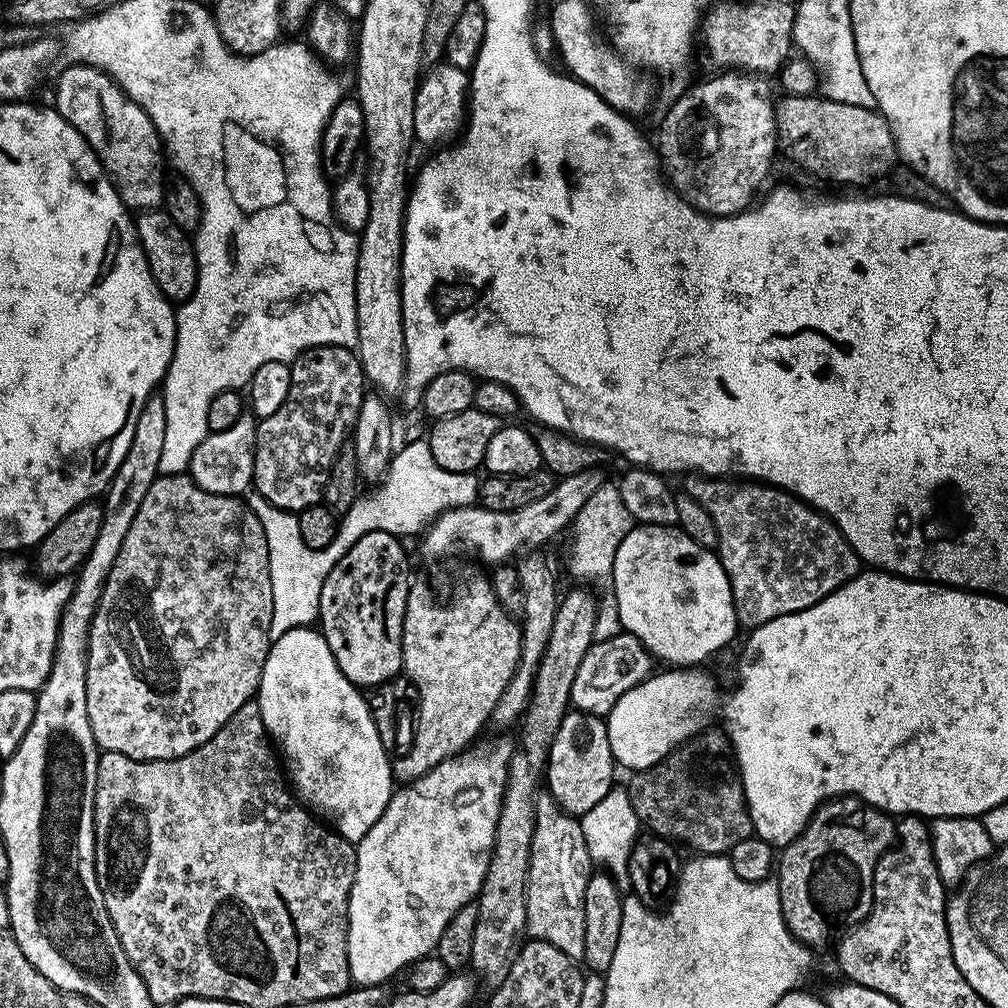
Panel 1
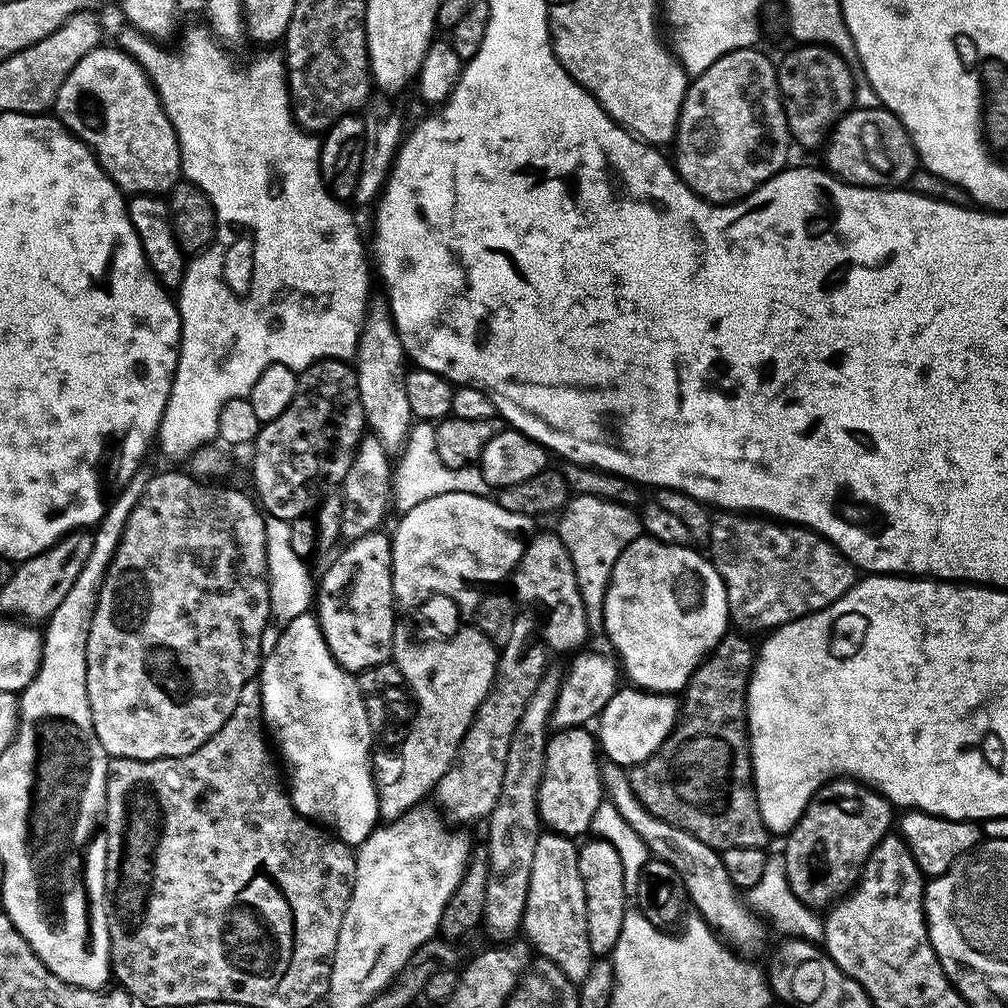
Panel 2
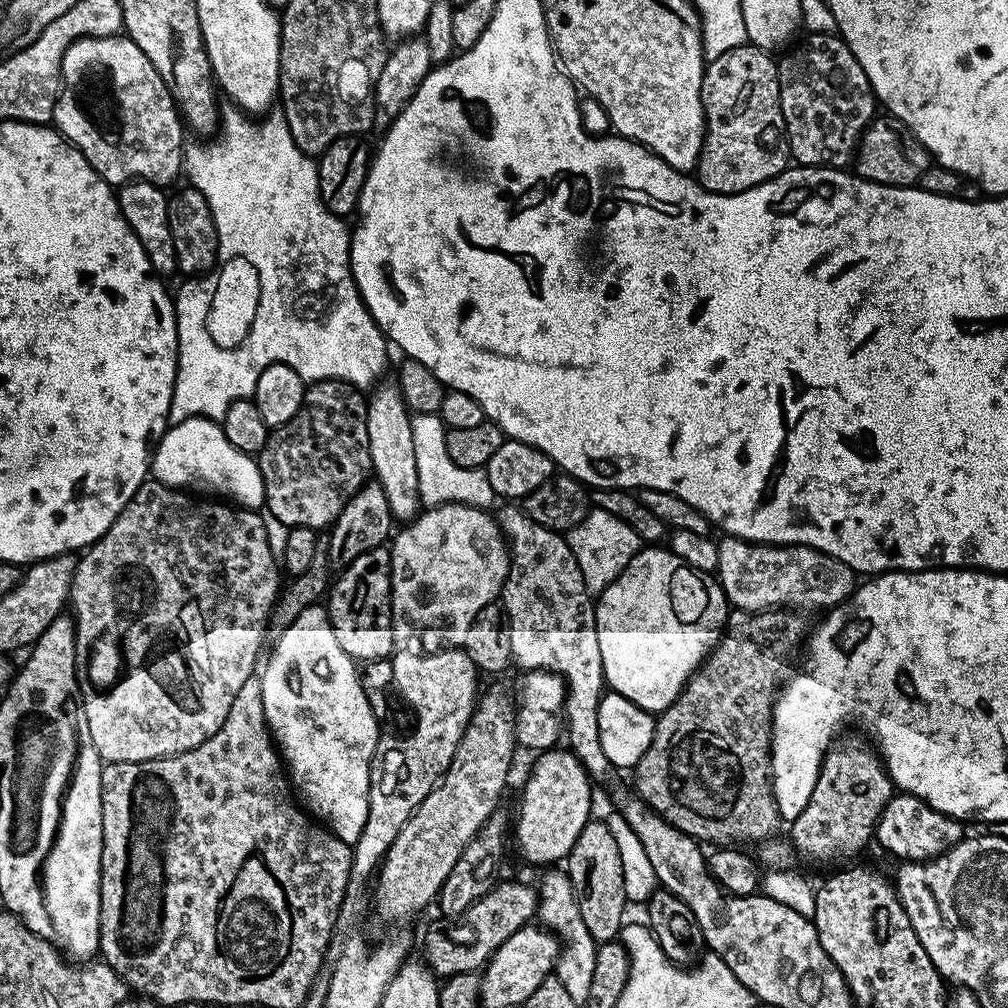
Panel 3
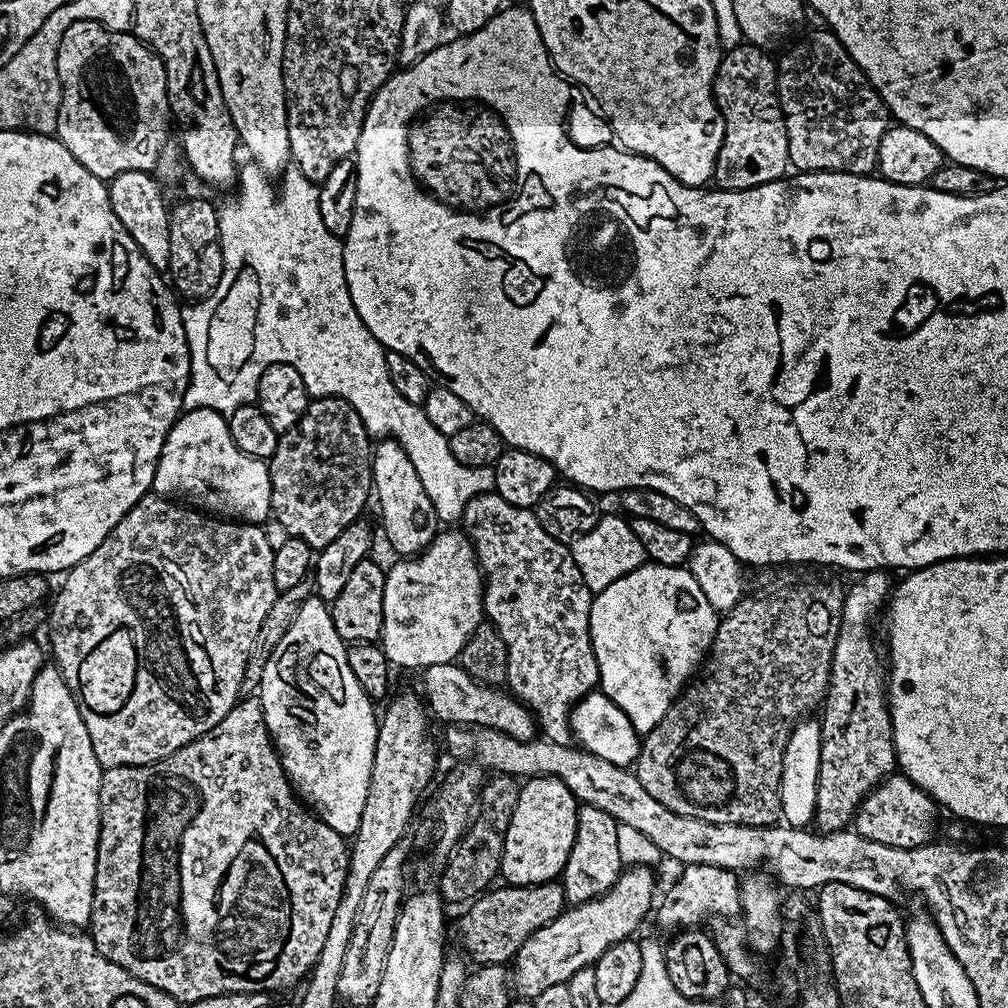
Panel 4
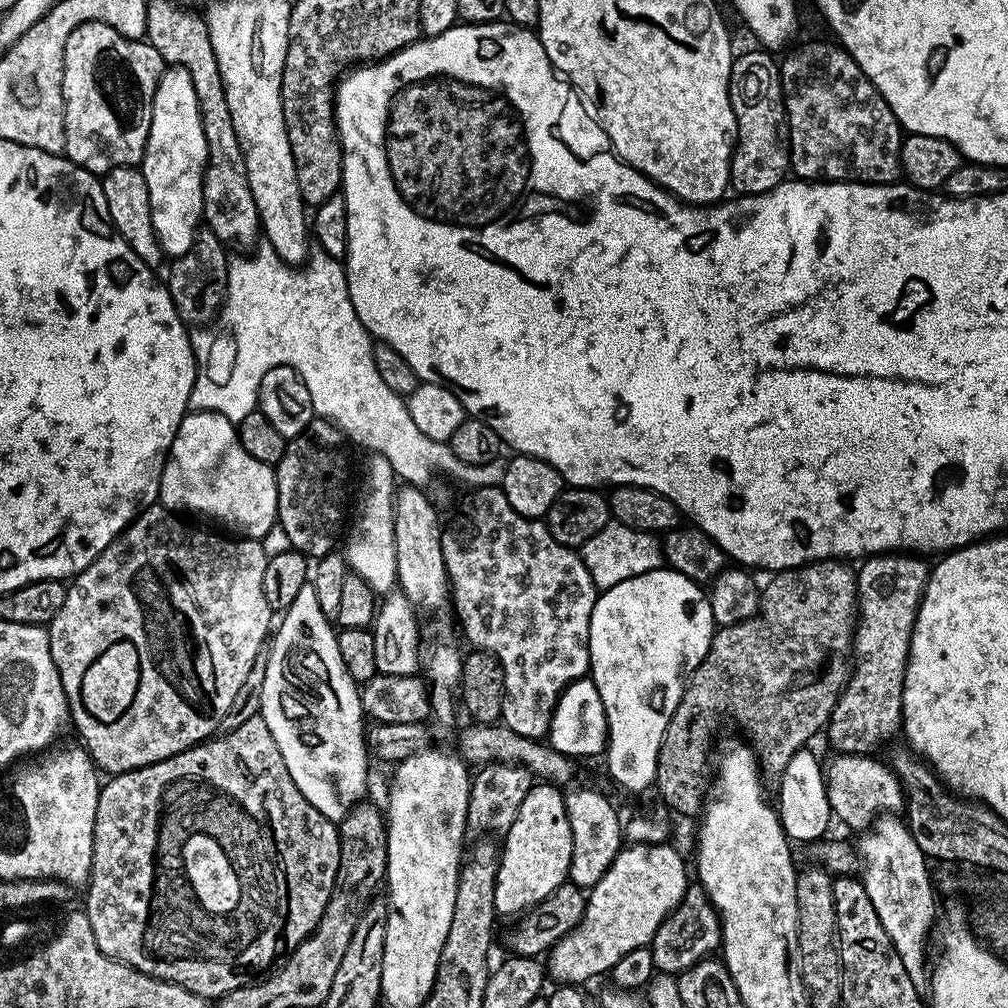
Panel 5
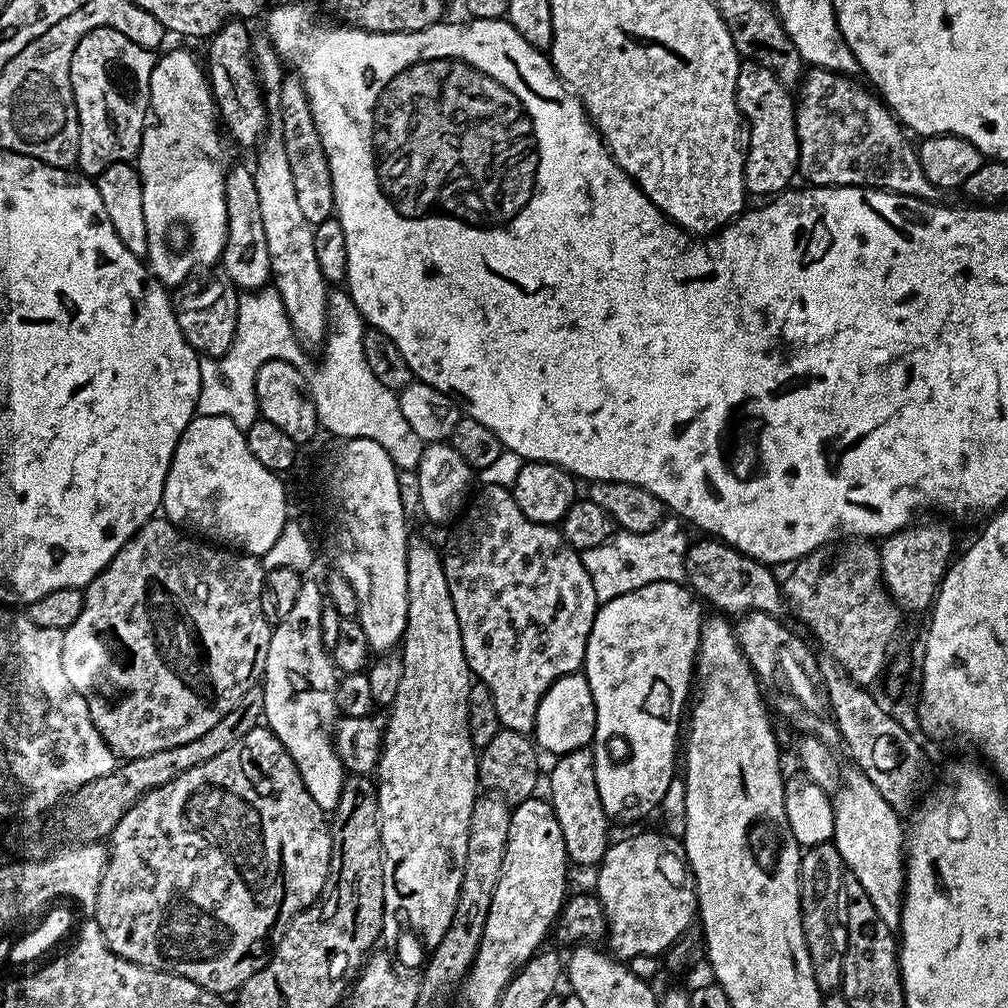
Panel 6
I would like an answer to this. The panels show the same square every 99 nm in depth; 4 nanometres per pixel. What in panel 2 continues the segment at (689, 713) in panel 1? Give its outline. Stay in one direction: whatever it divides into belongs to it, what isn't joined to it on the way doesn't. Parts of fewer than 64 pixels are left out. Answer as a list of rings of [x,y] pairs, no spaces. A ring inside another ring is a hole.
[[[635,686],[621,687],[606,702],[600,711],[598,725],[598,744],[603,755],[615,764],[635,766],[650,758],[662,746],[672,729],[678,723],[682,704],[675,695],[662,692],[645,692]]]

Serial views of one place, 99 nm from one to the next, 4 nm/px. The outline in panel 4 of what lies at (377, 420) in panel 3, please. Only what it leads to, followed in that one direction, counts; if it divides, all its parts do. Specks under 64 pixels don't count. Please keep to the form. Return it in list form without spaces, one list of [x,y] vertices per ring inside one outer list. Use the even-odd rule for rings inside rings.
[[[384,438],[375,445],[372,453],[372,487],[374,504],[380,507],[380,524],[384,527],[384,536],[388,544],[397,553],[397,557],[414,557],[431,546],[438,533],[438,521],[434,502],[430,502],[430,494],[422,487],[422,478],[418,478],[418,470],[414,470],[414,462],[410,462],[410,454],[400,445],[398,440]]]

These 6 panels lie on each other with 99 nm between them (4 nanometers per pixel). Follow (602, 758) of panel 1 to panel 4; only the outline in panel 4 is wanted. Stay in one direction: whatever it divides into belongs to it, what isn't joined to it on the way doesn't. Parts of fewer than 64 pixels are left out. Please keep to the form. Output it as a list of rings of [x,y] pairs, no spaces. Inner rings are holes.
[[[533,776],[525,779],[520,786],[518,806],[514,818],[510,818],[510,830],[506,830],[506,846],[502,854],[500,876],[508,884],[541,884],[555,880],[563,873],[570,850],[574,846],[576,833],[576,814],[578,801],[576,795],[556,776]]]

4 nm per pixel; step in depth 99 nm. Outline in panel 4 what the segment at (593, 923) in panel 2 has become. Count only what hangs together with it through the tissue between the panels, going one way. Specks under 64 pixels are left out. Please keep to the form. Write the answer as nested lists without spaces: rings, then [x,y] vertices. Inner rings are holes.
[[[589,804],[583,805],[576,814],[574,846],[562,873],[564,899],[575,906],[596,900],[606,895],[616,885],[622,871],[618,854],[618,824],[606,810],[598,810]]]

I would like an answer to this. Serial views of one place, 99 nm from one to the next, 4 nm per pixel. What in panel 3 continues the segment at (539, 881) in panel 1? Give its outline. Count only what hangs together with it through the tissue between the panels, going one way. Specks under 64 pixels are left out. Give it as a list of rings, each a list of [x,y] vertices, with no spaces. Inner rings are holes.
[[[548,870],[538,883],[540,906],[538,920],[561,943],[560,956],[556,960],[554,974],[562,986],[574,998],[577,1006],[587,1005],[590,998],[590,986],[593,985],[595,954],[597,950],[596,939],[586,930],[586,922],[582,922],[580,897],[577,896],[574,886],[570,882],[567,871]],[[560,871],[560,872],[556,872]]]

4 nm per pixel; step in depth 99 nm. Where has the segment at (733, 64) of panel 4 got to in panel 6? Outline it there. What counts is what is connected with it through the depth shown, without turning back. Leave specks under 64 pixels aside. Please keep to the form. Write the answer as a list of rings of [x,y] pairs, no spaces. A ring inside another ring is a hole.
[[[741,63],[736,83],[736,104],[746,121],[746,155],[744,186],[760,198],[771,198],[793,183],[799,166],[798,134],[795,133],[796,106],[794,96],[766,66]]]

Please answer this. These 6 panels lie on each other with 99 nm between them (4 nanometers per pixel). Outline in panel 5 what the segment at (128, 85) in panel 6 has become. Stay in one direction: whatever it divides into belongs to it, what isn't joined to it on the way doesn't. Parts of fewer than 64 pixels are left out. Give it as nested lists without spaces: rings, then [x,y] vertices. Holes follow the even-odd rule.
[[[102,22],[79,24],[66,38],[64,51],[64,117],[66,118],[66,146],[68,159],[82,166],[87,172],[103,174],[112,168],[127,168],[139,165],[146,150],[146,138],[150,134],[152,99],[156,83],[164,73],[165,62],[154,50],[154,46],[144,40],[131,40],[118,30]]]

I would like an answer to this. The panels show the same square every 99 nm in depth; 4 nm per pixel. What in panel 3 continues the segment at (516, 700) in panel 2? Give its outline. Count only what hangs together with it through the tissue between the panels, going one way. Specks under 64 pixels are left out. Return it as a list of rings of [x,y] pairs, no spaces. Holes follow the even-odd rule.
[[[488,692],[479,697],[475,710],[472,712],[470,722],[466,726],[466,730],[462,734],[462,742],[458,742],[458,750],[454,750],[454,758],[450,762],[450,766],[444,771],[444,776],[430,790],[430,794],[426,794],[426,798],[418,806],[418,810],[414,810],[412,817],[406,822],[406,826],[402,826],[402,830],[398,834],[398,838],[394,838],[394,842],[390,846],[388,853],[384,855],[378,869],[378,875],[375,877],[376,889],[370,892],[370,908],[372,904],[372,912],[384,924],[396,924],[399,920],[404,920],[407,916],[412,916],[415,912],[420,912],[428,903],[435,901],[440,894],[442,882],[446,882],[446,874],[450,874],[450,870],[454,870],[454,862],[458,862],[458,858],[462,854],[462,850],[466,850],[466,842],[470,842],[470,838],[474,838],[474,834],[478,834],[478,830],[482,826],[482,822],[486,822],[486,818],[490,818],[490,814],[494,814],[496,808],[501,807],[504,796],[504,787],[508,784],[508,775],[512,772],[512,755],[518,752],[516,742],[516,704],[504,692]]]

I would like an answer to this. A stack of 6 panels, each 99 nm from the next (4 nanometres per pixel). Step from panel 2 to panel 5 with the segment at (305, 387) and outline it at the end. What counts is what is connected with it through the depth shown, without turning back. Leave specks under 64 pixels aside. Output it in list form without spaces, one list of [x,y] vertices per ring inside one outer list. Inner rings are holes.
[[[314,418],[302,434],[288,441],[282,458],[275,464],[277,482],[277,516],[278,525],[283,528],[295,551],[309,558],[327,556],[336,544],[336,535],[345,527],[344,503],[348,500],[348,456],[340,443],[346,437],[335,424],[323,418]]]

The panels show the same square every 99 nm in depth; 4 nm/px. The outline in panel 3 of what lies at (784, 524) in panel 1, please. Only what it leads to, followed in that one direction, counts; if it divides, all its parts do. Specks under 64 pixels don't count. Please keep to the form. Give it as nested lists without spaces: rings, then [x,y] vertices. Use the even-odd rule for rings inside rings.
[[[724,536],[717,546],[718,573],[724,597],[741,612],[769,610],[831,610],[844,603],[858,587],[857,573],[846,562],[801,544],[752,544],[737,536]]]

